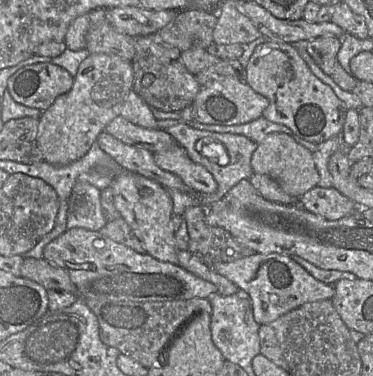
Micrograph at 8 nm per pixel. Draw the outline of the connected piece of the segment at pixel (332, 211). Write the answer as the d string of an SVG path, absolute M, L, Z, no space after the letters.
M315 186L299 198L305 210L328 220L338 220L352 213L357 207L349 198L334 187Z

